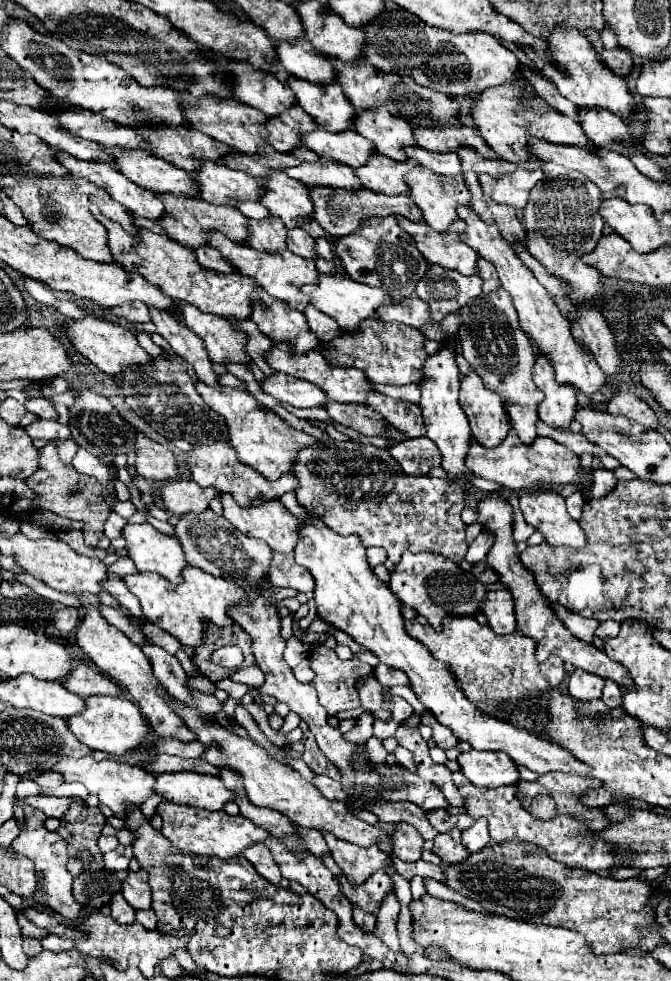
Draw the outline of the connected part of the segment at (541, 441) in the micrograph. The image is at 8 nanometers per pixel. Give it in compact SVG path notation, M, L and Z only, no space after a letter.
M510 430L502 446L496 448L486 448L480 446L476 440L470 444L470 452L466 458L466 466L480 478L492 480L502 484L508 490L514 492L532 492L532 490L548 490L556 486L566 486L566 484L576 484L580 486L580 492L586 496L588 488L592 486L592 474L586 474L578 454L568 450L566 446L558 444L552 438L536 438L532 446L526 446L518 440L516 432Z

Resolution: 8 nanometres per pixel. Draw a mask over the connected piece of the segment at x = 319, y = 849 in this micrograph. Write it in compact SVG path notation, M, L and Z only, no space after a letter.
M298 828L298 830L302 834L302 838L306 840L308 850L312 854L316 854L316 856L328 854L328 846L326 846L326 840L324 840L324 834L320 834L318 830L302 830L302 828Z

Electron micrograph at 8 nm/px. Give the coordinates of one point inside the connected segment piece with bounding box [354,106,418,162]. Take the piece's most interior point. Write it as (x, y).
(391, 134)

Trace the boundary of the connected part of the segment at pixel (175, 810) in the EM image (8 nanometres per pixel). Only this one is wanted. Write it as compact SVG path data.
M160 802L156 812L160 814L164 826L162 834L170 840L174 848L186 854L200 854L200 856L216 856L222 860L236 858L246 846L252 844L262 844L266 838L270 838L270 832L256 826L252 820L244 818L242 814L238 816L228 816L226 812L210 812L194 806L182 806L174 802Z

